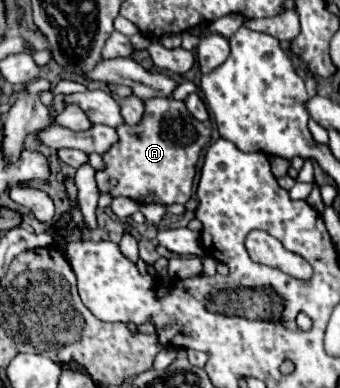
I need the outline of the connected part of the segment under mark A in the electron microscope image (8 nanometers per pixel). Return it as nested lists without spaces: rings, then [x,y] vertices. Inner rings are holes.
[[[150,98],[144,102],[144,116],[140,120],[140,124],[130,126],[130,124],[120,124],[116,128],[118,132],[118,142],[102,154],[102,160],[106,164],[104,170],[96,172],[96,186],[98,192],[104,194],[108,192],[112,198],[118,196],[126,196],[136,200],[138,204],[164,204],[170,206],[174,202],[186,204],[192,196],[192,184],[194,184],[194,176],[196,176],[196,164],[200,160],[200,152],[210,144],[210,136],[212,136],[212,124],[210,122],[196,122],[188,108],[184,106],[184,102],[174,100],[174,98]],[[110,178],[116,178],[116,184],[110,184]]]

